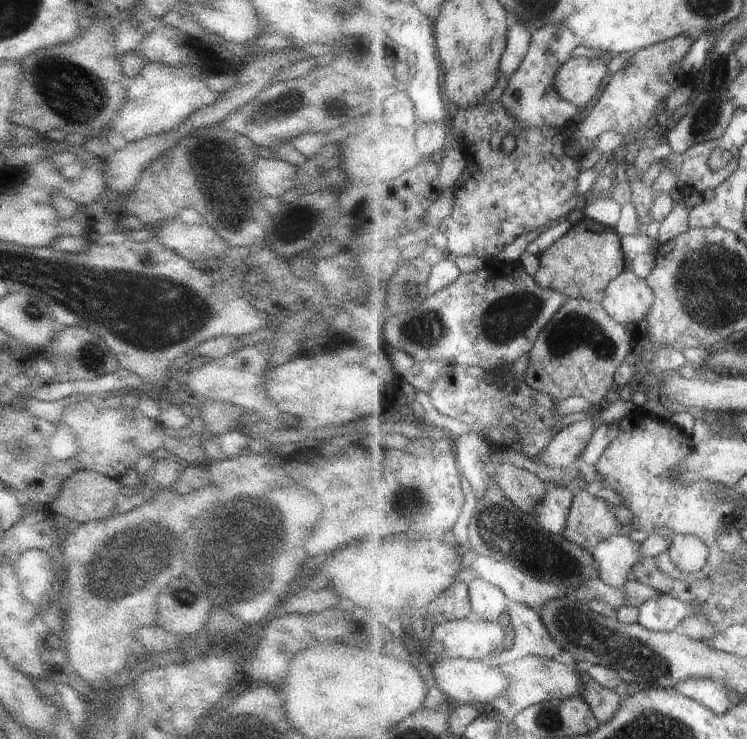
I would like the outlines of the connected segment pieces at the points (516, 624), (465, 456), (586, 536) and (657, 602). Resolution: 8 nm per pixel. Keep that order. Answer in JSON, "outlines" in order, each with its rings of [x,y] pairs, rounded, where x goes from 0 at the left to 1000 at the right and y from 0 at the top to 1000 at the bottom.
{"outlines":[[[[681,813],[679,823],[689,855],[689,869],[680,881],[669,880],[644,893],[652,900],[669,903],[691,890],[705,886],[727,886],[735,890],[751,882],[751,874],[735,855],[724,828],[704,817]]],[[[633,585],[614,589],[604,606],[614,624],[616,636],[629,654],[636,674],[639,677],[647,674],[655,660],[661,658],[651,621],[657,612],[656,602],[645,590]]],[[[779,660],[768,671],[754,725],[772,739],[790,744],[806,731],[829,724],[834,710],[813,678]]],[[[882,802],[855,820],[851,843],[880,855],[901,854],[917,836],[934,828],[940,824],[933,819],[924,819],[893,802]]]]}

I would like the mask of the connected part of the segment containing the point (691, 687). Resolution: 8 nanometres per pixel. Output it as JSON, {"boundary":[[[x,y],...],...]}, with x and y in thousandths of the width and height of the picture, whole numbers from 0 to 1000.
{"boundary":[[[925,916],[905,926],[902,932],[909,939],[930,947],[930,950],[950,958],[960,966],[973,963],[979,955],[976,930],[957,919]]]}

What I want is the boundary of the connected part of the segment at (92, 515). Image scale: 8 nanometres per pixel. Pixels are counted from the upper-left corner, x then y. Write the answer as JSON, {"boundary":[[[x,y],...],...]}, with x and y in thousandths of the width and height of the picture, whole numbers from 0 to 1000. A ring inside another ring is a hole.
{"boundary":[[[106,635],[96,640],[86,650],[80,659],[76,660],[75,675],[66,681],[66,690],[80,701],[87,700],[90,704],[102,704],[112,708],[116,705],[131,705],[146,701],[155,693],[155,677],[162,666],[163,658],[150,647],[137,643],[130,637],[119,635]]]}

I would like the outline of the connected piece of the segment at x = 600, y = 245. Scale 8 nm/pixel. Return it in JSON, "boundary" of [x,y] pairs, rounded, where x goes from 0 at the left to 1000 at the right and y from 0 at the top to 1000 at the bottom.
{"boundary":[[[780,292],[750,323],[722,344],[722,363],[715,378],[731,391],[740,391],[759,402],[782,403],[805,410],[821,378],[839,365],[833,337],[833,321],[823,307]]]}

